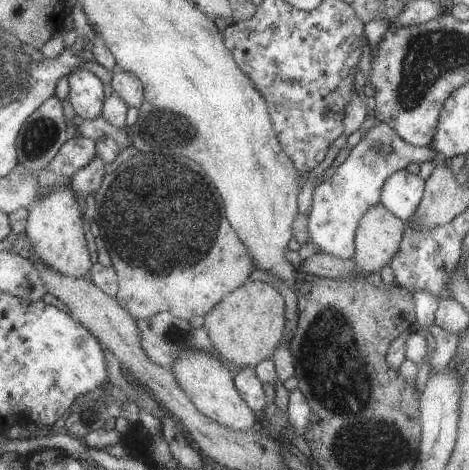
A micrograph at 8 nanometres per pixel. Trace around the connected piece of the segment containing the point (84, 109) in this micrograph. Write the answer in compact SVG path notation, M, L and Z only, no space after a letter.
M77 69L69 76L69 100L75 112L84 119L101 116L103 86L90 71Z

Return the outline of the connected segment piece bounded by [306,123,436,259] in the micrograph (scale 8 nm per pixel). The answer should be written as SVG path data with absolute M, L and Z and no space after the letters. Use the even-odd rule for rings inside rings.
M385 123L376 124L351 148L345 161L325 180L321 180L312 190L311 210L308 212L306 229L308 239L322 253L340 259L354 256L354 230L359 218L370 206L380 202L382 184L391 173L404 169L409 162L420 164L430 161L435 155L432 142L424 147L414 147L403 142L399 135ZM376 147L389 147L390 154L378 151Z

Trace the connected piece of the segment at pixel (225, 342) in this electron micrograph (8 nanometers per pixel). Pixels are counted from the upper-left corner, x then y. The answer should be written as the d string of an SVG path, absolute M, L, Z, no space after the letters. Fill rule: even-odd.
M246 280L207 312L202 326L214 351L225 363L231 363L237 369L254 369L262 360L271 358L282 339L285 328L283 306L283 297L270 283Z

